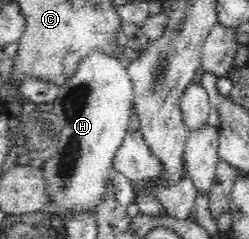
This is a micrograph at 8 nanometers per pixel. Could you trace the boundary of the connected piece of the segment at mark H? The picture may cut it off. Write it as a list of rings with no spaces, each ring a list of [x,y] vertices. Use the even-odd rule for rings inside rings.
[[[99,50],[91,52],[79,61],[76,72],[58,86],[59,93],[55,101],[52,101],[52,112],[59,118],[62,129],[57,152],[43,166],[43,176],[47,180],[49,194],[49,201],[43,212],[55,214],[65,221],[67,216],[75,212],[96,213],[96,209],[104,200],[106,179],[115,173],[113,167],[116,149],[122,144],[129,129],[129,119],[134,113],[134,93],[127,65],[123,65],[115,56],[109,56]]]

